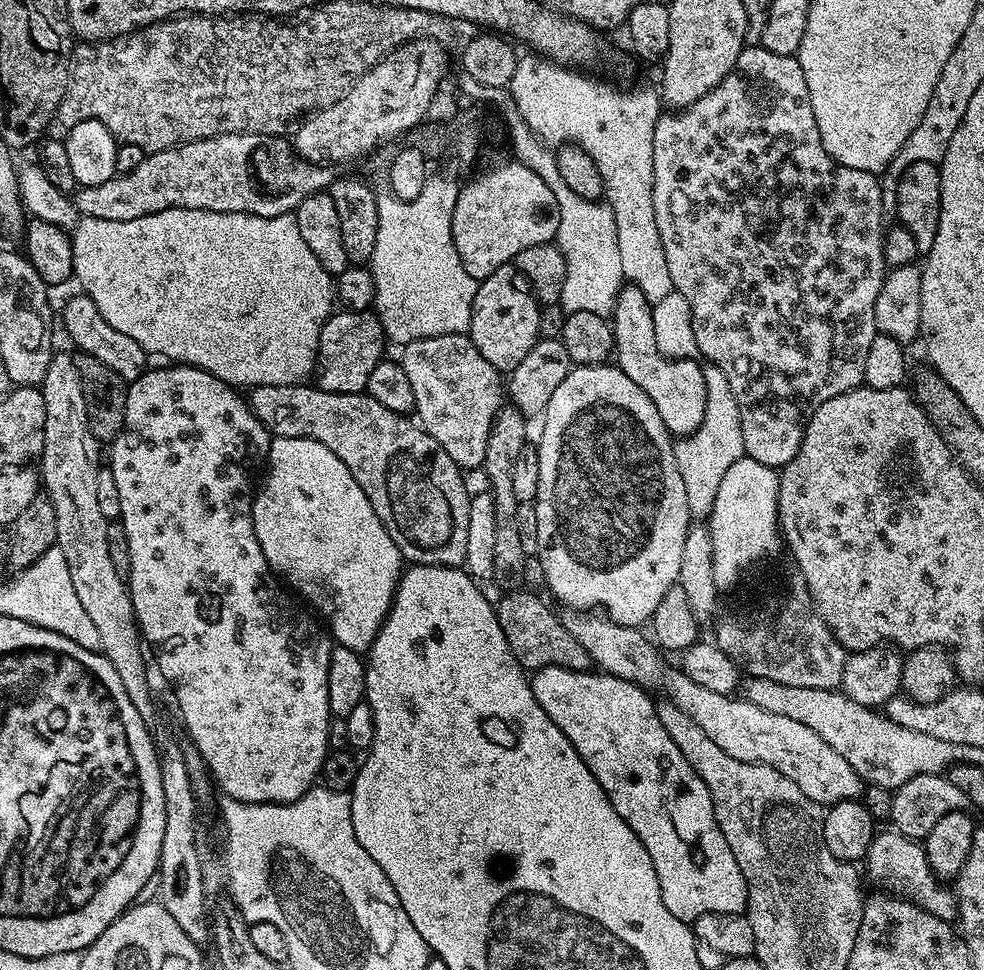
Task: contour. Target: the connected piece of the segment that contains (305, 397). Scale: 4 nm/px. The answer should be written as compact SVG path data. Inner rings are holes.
M301 382L282 386L258 386L247 393L248 407L252 409L258 422L262 422L264 429L273 437L310 438L314 442L322 442L322 446L326 446L326 450L338 454L338 458L342 458L342 462L346 462L346 470L350 470L350 474L354 474L354 482L358 482L358 486L363 484L368 486L370 476L366 476L366 474L382 474L378 484L386 482L390 486L388 488L390 500L398 512L402 526L406 526L406 518L404 518L406 508L398 508L398 456L406 458L406 468L408 468L408 456L426 462L428 456L436 452L438 442L434 442L434 438L430 438L430 434L425 432L419 423L413 422L408 416L400 416L394 410L386 410L386 406L374 402L374 398L370 398L364 392L338 394L322 390L319 386L312 385L311 388L310 385L311 383Z

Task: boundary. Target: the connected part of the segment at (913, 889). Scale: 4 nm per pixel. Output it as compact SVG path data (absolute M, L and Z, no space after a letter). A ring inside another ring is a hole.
M895 830L887 831L877 831L868 847L866 865L868 864L869 878L881 889L934 914L934 918L955 921L960 911L960 901L956 899L955 891L945 881L937 879L934 870L930 870L923 843Z

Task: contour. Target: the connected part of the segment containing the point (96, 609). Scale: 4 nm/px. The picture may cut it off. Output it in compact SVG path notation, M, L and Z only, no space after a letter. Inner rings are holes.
M57 351L50 366L46 366L46 378L38 386L46 402L44 449L38 457L38 471L57 515L55 547L66 554L70 582L74 582L74 590L82 606L86 614L90 614L90 622L94 622L98 629L100 652L112 663L114 670L118 670L118 678L122 678L126 695L130 697L130 702L134 702L134 710L138 710L142 722L152 726L156 720L156 704L152 701L148 668L144 665L144 652L140 649L140 629L136 626L136 615L132 613L132 594L126 581L118 578L114 570L110 545L106 542L106 526L110 521L98 507L97 479L102 467L102 448L90 430L86 398L78 378L78 366L74 366L72 357L71 351Z

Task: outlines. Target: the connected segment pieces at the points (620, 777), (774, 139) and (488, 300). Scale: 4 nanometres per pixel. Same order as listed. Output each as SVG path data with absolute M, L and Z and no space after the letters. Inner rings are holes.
M542 668L531 677L534 698L542 710L566 734L570 746L578 750L582 762L598 778L598 786L610 798L614 810L638 834L650 862L654 862L654 874L658 874L658 886L662 890L662 902L674 918L695 922L702 914L743 913L748 907L748 887L742 870L730 850L730 842L722 834L716 821L710 790L702 778L686 762L682 750L674 746L674 738L666 734L666 726L656 713L656 704L645 689L634 682L626 682L608 672L589 670L575 672L565 668Z
M746 46L746 47L744 47L744 49L742 49L742 50L741 50L741 52L740 52L740 53L739 53L739 54L738 54L738 62L737 62L737 63L736 63L736 66L735 66L735 67L734 67L734 68L732 68L732 69L731 69L731 70L730 70L730 74L726 74L726 78L722 78L722 82L721 82L721 83L720 83L720 84L719 84L719 85L718 85L718 87L716 87L716 88L715 88L715 89L714 89L714 90L710 90L710 94L706 94L706 95L705 95L705 96L703 96L703 97L702 97L702 98L698 98L698 102L694 102L694 103L693 103L693 104L691 104L691 105L690 105L690 107L688 107L688 108L682 108L682 109L679 109L679 111L677 111L677 112L676 112L676 113L675 113L675 114L662 114L662 115L660 115L660 117L659 117L659 118L658 118L658 122L657 122L657 123L656 123L656 125L655 125L655 126L654 126L654 178L653 178L653 179L652 179L652 197L653 197L653 198L654 198L654 222L658 222L658 234L659 234L659 235L660 235L660 237L661 237L661 238L662 238L662 250L666 250L666 266L667 266L667 267L668 267L668 269L669 269L669 270L670 270L670 282L671 282L671 283L672 283L672 286L673 286L673 289L674 289L674 290L675 290L675 291L676 291L676 292L677 292L677 293L678 293L678 294L682 294L682 298L686 298L686 302L690 302L690 314L691 314L691 315L692 315L692 325L693 325L693 326L694 326L694 342L698 342L698 350L699 350L699 351L700 351L700 356L701 356L701 357L703 357L703 359L704 359L704 360L705 360L705 361L707 361L707 363L709 363L709 364L713 364L713 365L714 365L714 366L718 366L718 370L722 370L722 374L726 374L726 382L730 382L730 390L731 390L731 392L732 392L732 393L734 393L734 398L735 398L735 399L736 399L736 401L737 401L737 402L738 402L738 406L739 406L739 407L740 407L740 421L741 421L741 422L742 422L742 442L743 442L743 443L744 443L744 455L745 455L745 456L749 456L749 457L750 457L750 458L754 458L754 462L762 462L762 466L770 466L770 467L771 467L771 468L774 468L774 469L777 469L777 470L779 470L779 469L781 469L781 468L783 468L783 467L784 467L784 465L785 465L785 464L788 464L788 463L789 463L789 462L790 462L790 458L794 458L794 454L798 454L798 446L802 446L802 438L803 438L803 437L804 437L804 427L806 427L806 425L808 425L808 420L809 420L809 419L810 419L810 418L811 418L811 417L812 417L812 415L813 415L813 414L814 414L814 410L818 410L818 406L822 406L822 402L826 402L826 401L827 401L827 400L829 400L829 399L830 399L830 398L834 398L834 397L835 397L835 396L837 396L837 395L838 395L838 394L842 394L842 393L843 393L843 392L848 392L848 391L849 391L849 390L851 390L851 388L859 388L859 387L861 387L861 385L863 385L863 384L864 384L864 371L865 371L865 370L866 370L866 354L867 354L867 353L868 353L868 351L870 351L870 342L874 342L874 338L875 338L875 337L876 337L876 335L878 335L878 333L877 333L877 331L876 331L876 323L875 323L875 322L874 322L874 302L878 302L878 290L882 290L882 282L883 282L883 281L884 281L884 278L885 278L885 275L886 275L886 265L885 265L885 262L884 262L884 242L883 242L883 239L882 239L882 237L883 237L883 235L884 235L884 233L885 233L885 231L886 231L886 223L885 223L885 224L884 224L884 219L886 219L886 213L885 213L885 210L884 210L884 208L883 208L883 204L882 204L882 184L881 184L881 181L880 181L880 180L879 180L879 179L877 179L877 177L876 177L876 176L875 176L875 175L873 175L873 173L870 173L870 172L867 172L867 171L866 171L866 170L854 170L854 169L853 169L853 168L851 168L851 167L850 167L850 166L842 166L842 165L841 165L841 164L839 164L839 163L838 163L838 161L837 161L837 160L835 160L835 159L834 159L834 158L830 158L830 154L826 154L826 150L825 150L825 149L824 149L824 147L823 147L823 146L822 146L822 138L821 138L821 137L820 137L820 135L819 135L819 134L818 134L818 122L814 122L814 110L810 110L810 90L806 90L806 74L802 74L802 66L801 66L801 65L800 65L800 62L799 62L799 59L797 59L797 57L796 57L796 56L795 56L795 55L791 55L791 56L783 56L783 55L782 55L782 54L776 54L776 53L771 53L771 52L770 52L770 50L766 50L766 49L764 49L764 48L762 48L762 47L761 47L761 46Z
M504 264L494 270L494 274L477 283L472 317L466 333L474 346L478 346L478 354L482 354L482 358L486 358L486 362L490 362L490 366L494 366L501 374L511 374L518 362L522 362L522 358L526 358L537 340L541 339L541 305L531 291L512 284L512 276L514 277L513 265Z

